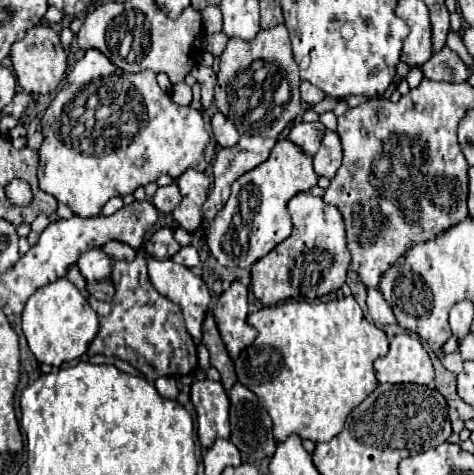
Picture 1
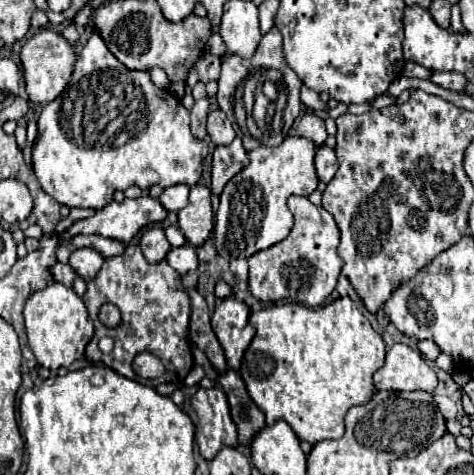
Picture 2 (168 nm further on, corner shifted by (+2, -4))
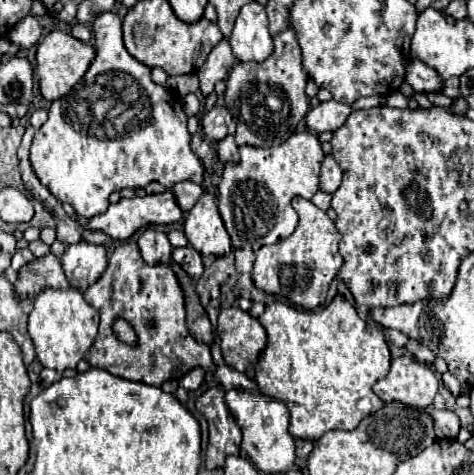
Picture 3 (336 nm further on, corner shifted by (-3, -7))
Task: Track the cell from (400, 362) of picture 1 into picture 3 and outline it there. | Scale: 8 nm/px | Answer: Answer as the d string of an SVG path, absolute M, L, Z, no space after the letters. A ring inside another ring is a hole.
M401 356L391 362L389 374L373 386L373 392L383 402L425 408L433 402L437 388L439 380L431 366L419 364L413 356Z

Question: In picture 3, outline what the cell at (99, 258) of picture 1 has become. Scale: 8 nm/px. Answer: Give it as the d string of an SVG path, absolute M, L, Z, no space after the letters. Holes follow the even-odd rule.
M81 240L79 244L69 244L61 254L61 266L65 270L71 286L85 290L95 284L107 268L107 250L99 244L89 244Z

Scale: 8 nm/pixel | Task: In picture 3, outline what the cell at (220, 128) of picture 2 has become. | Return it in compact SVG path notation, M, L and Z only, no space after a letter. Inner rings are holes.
M215 106L215 108L211 108L209 112L203 114L201 128L203 128L203 134L209 140L219 142L227 134L235 132L235 122L233 122L233 118L231 118L231 114L229 114L229 110L225 106Z

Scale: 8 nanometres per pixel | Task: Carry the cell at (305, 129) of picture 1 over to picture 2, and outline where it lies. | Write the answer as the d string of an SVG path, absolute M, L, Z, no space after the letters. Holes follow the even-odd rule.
M304 113L300 119L298 119L298 125L296 125L296 131L300 137L306 137L310 139L316 147L320 147L328 133L326 133L326 127L324 127L324 121L312 113Z

